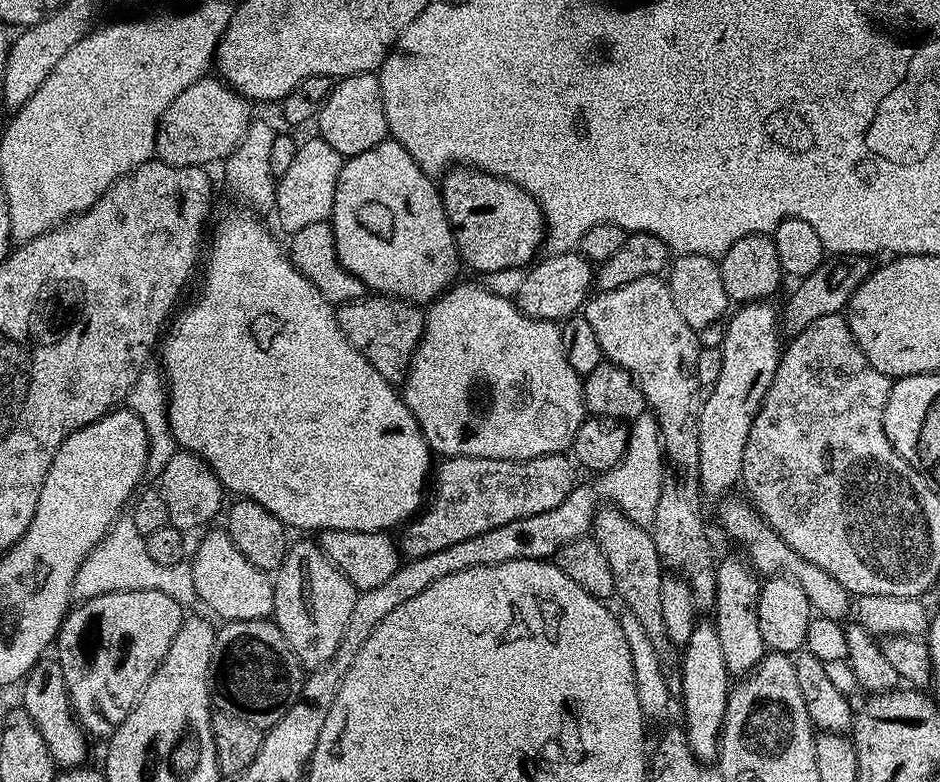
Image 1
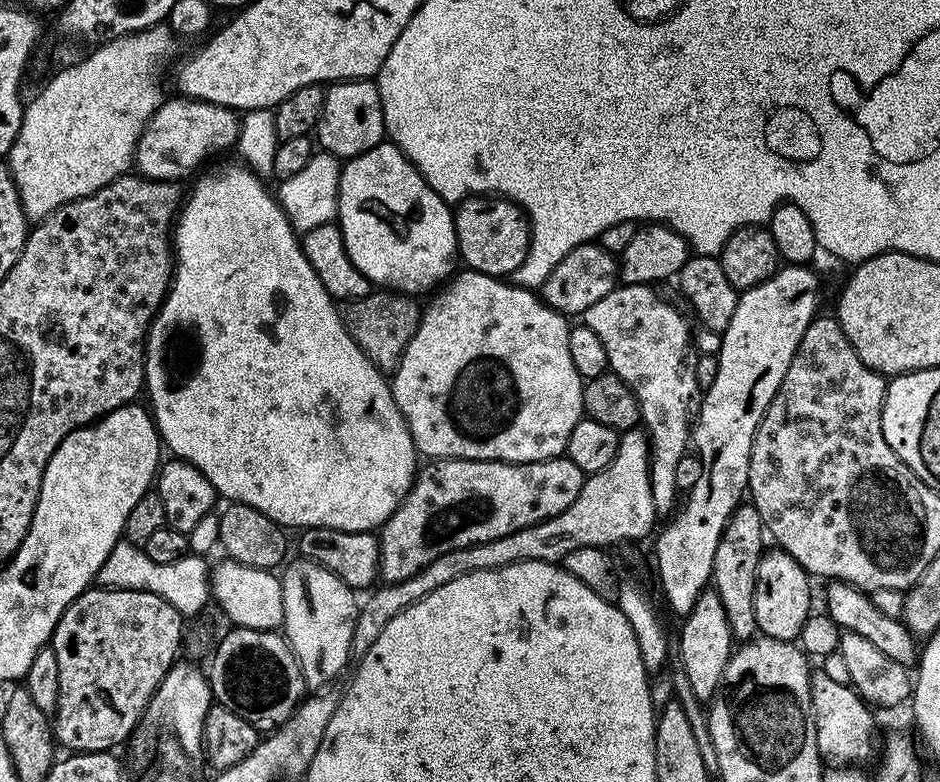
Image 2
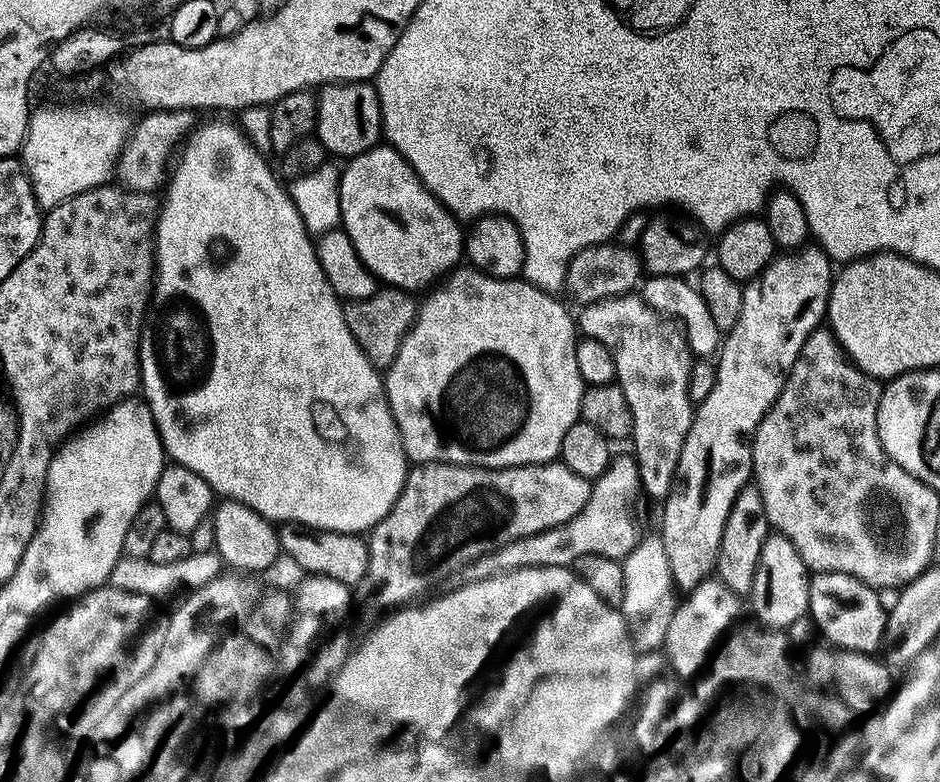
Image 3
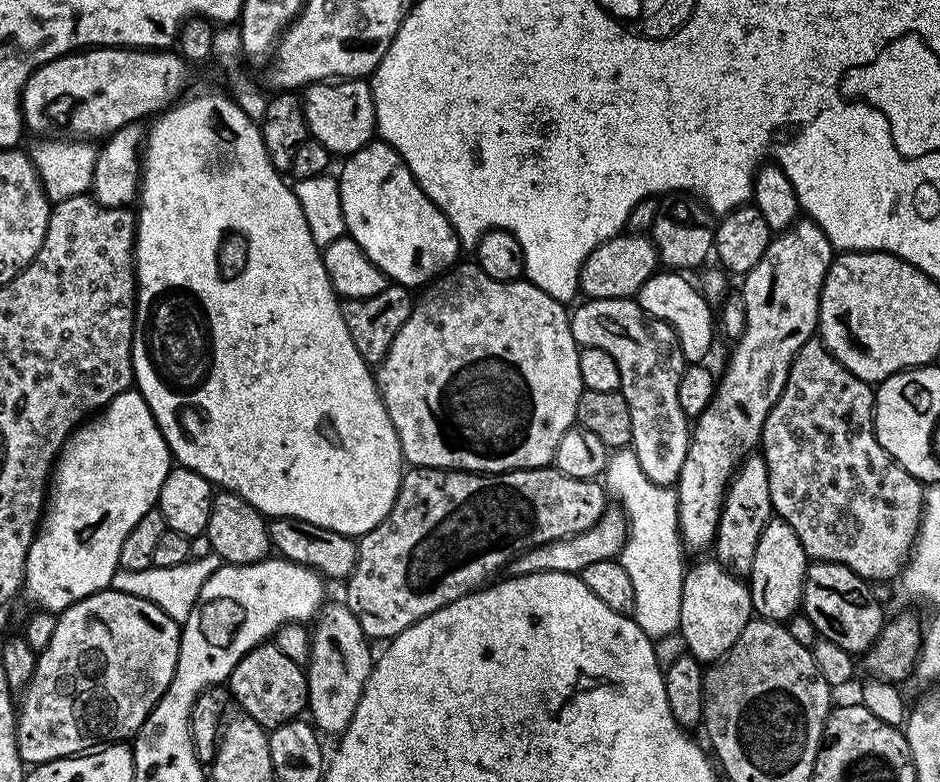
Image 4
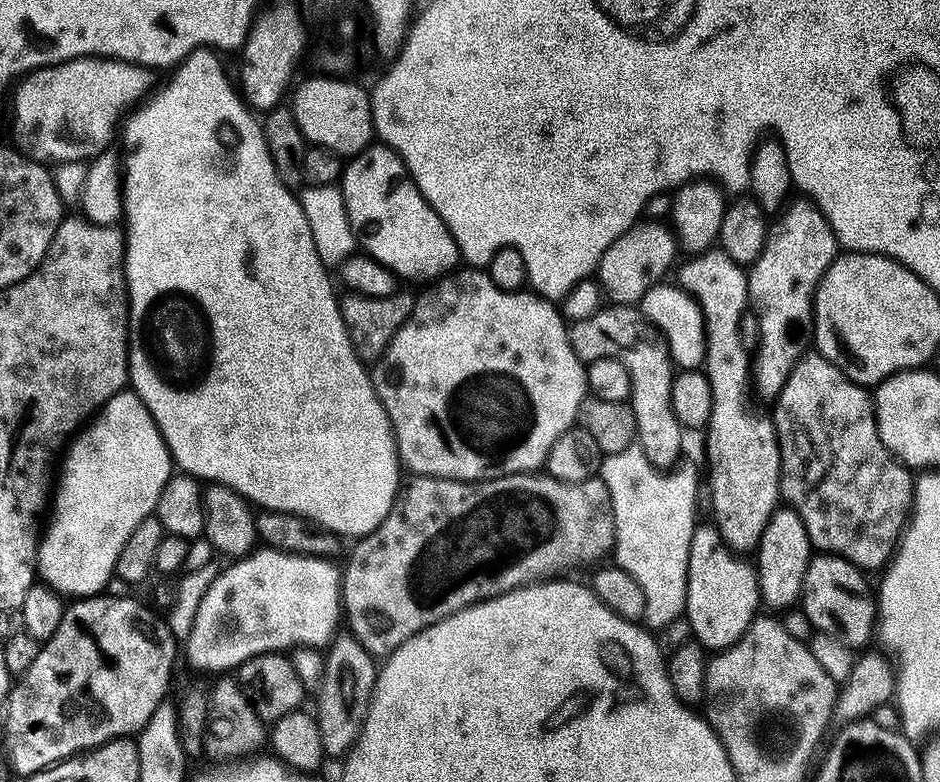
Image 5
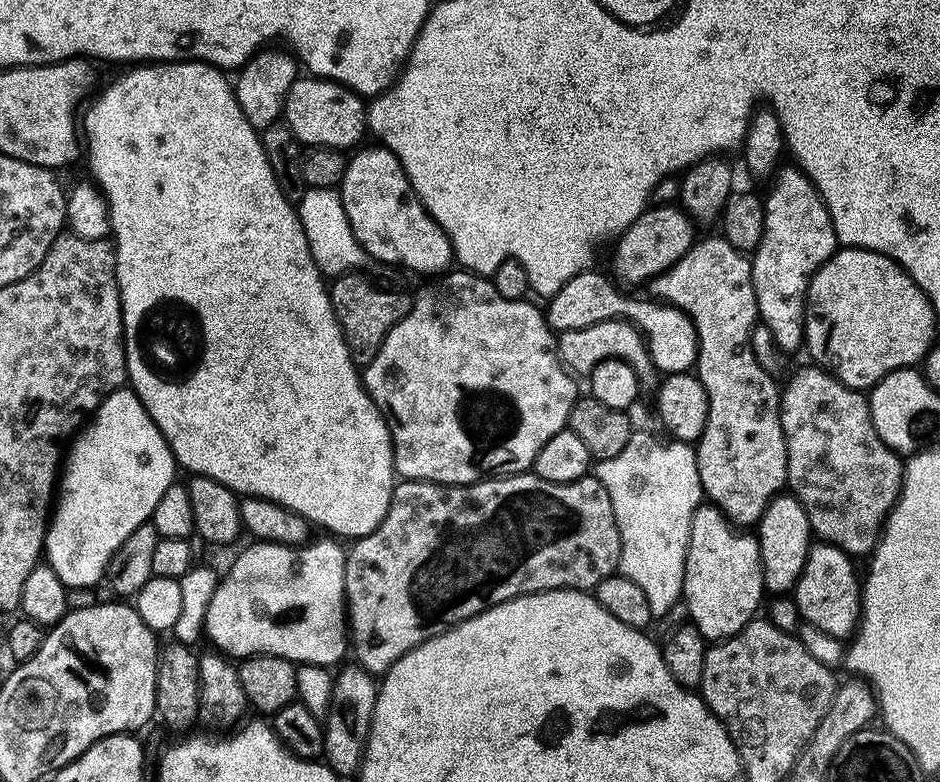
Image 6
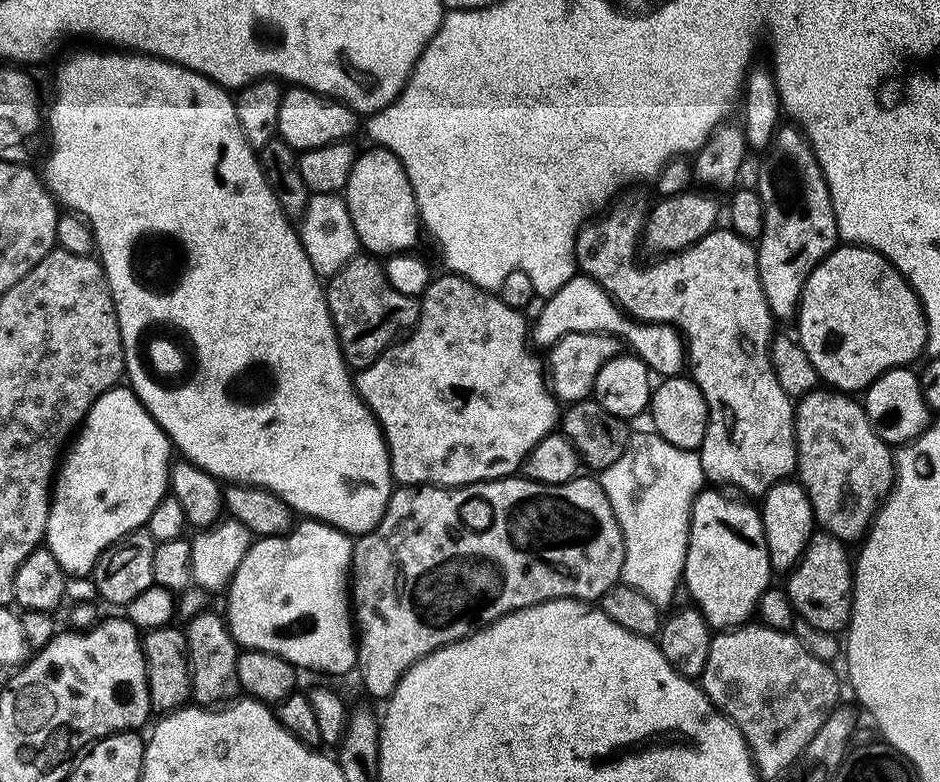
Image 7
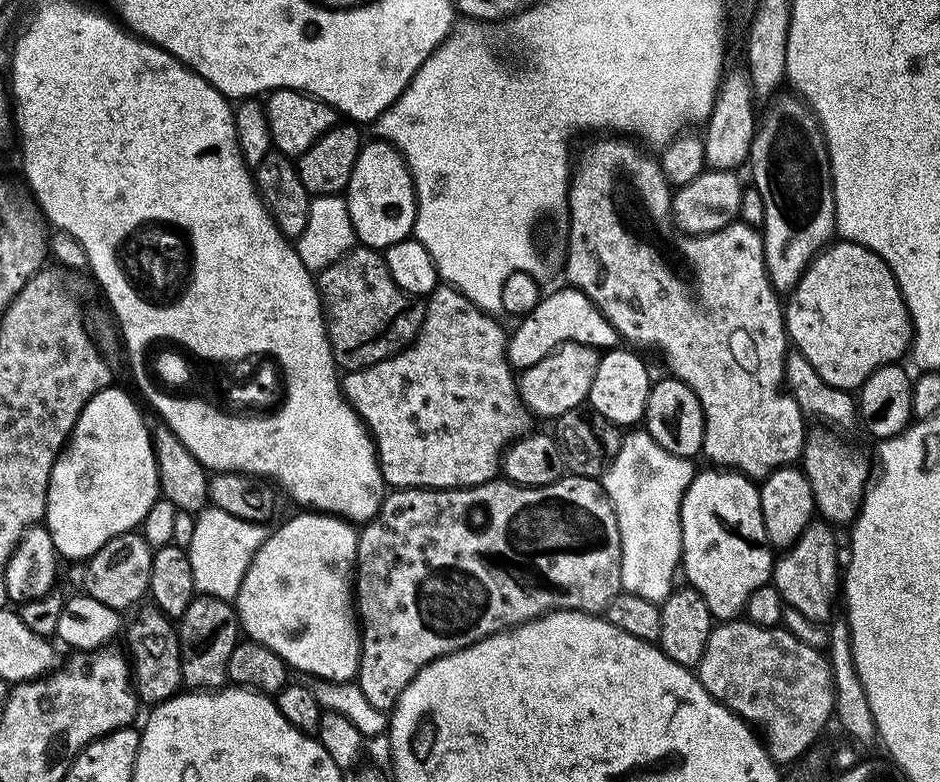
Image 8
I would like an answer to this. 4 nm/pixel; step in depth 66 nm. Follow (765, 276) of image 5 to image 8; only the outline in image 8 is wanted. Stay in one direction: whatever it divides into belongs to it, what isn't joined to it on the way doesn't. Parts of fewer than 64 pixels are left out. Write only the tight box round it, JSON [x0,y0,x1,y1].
[751,94,837,294]

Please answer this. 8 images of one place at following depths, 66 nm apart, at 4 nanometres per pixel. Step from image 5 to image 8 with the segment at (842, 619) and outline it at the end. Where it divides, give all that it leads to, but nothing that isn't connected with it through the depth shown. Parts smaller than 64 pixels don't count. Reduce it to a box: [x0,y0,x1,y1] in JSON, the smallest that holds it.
[770,518,842,625]

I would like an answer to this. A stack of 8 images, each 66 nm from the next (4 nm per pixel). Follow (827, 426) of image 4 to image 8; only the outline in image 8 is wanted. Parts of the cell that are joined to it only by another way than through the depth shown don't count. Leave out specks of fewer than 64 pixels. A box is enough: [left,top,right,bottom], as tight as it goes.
[802,428,870,526]

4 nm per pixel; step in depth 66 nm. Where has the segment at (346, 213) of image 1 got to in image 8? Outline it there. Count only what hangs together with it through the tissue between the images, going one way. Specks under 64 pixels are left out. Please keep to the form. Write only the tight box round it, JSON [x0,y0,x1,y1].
[346,138,416,250]

